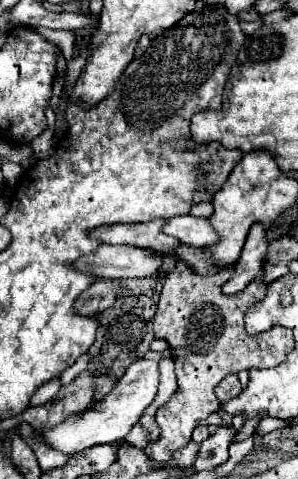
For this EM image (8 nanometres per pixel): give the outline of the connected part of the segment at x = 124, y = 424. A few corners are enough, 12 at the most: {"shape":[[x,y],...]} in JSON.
{"shape":[[139,359],[103,401],[39,435],[63,453],[123,441],[155,399]]}

